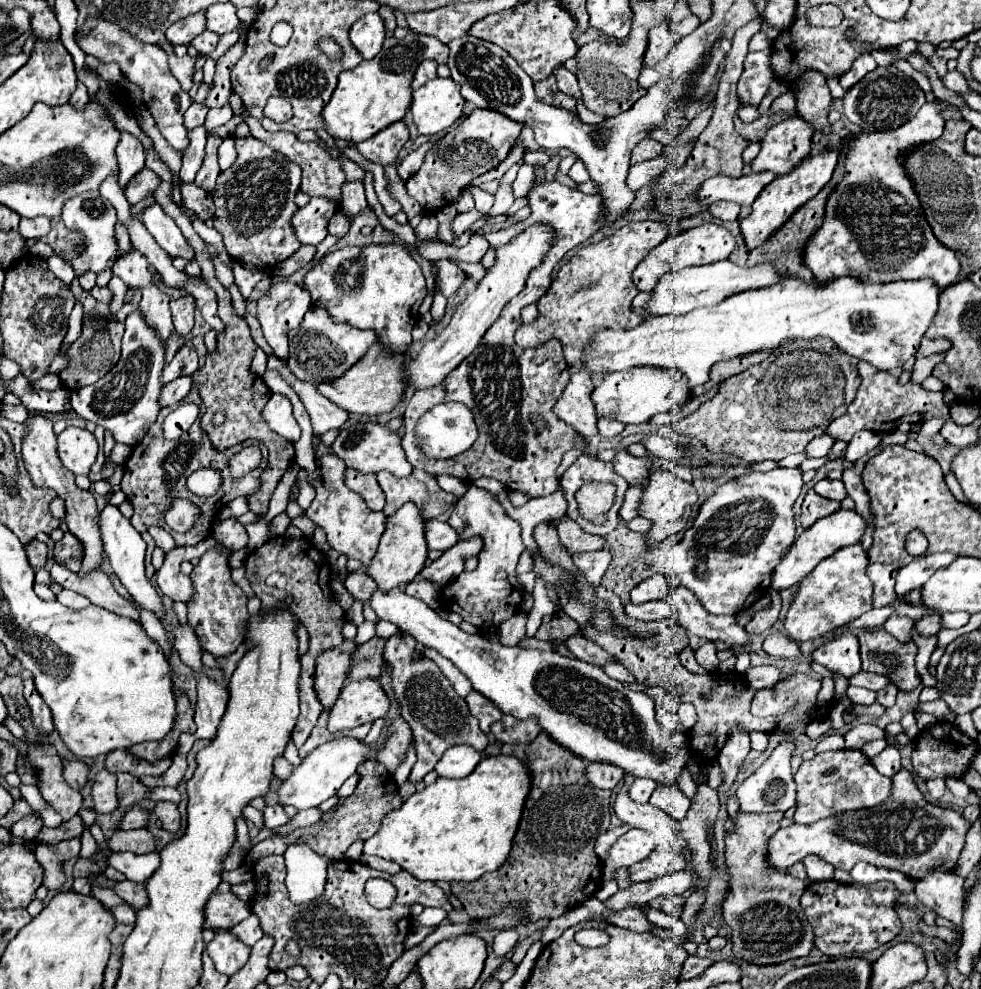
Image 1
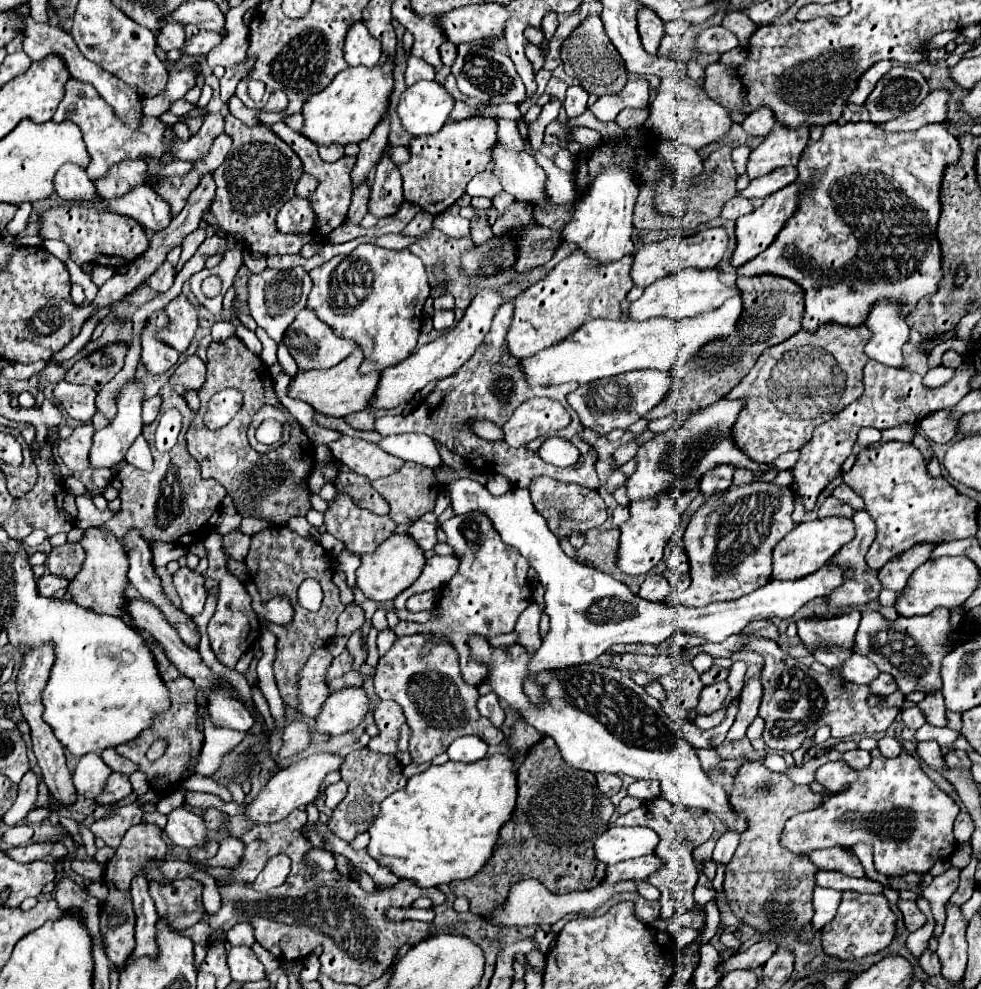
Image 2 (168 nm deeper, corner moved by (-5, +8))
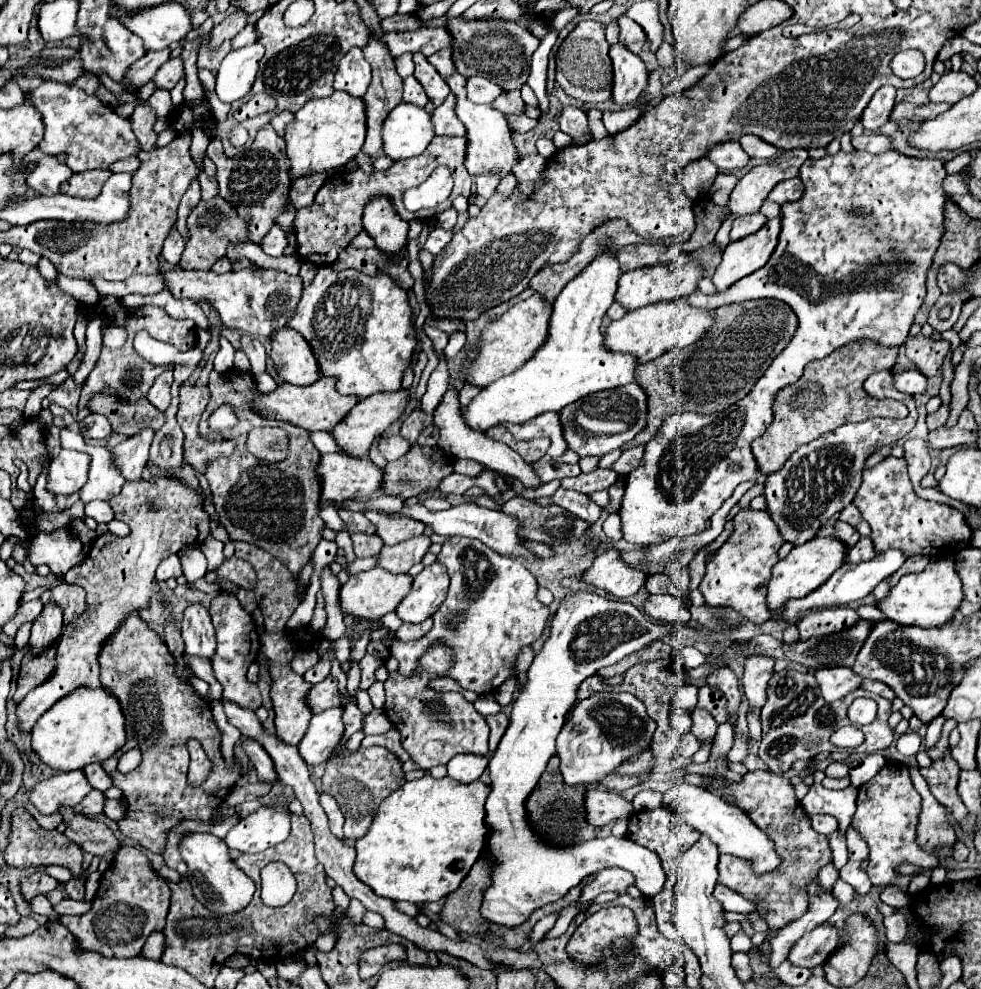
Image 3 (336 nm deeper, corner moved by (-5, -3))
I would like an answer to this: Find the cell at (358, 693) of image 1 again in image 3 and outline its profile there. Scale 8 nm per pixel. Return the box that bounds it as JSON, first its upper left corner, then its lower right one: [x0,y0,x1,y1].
[298,707,344,765]

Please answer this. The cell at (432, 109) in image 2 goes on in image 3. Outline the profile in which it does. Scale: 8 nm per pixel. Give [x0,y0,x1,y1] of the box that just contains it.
[384,103,436,161]

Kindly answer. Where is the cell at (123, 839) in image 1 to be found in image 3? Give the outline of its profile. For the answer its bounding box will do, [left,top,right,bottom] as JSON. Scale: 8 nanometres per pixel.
[60,845,170,959]

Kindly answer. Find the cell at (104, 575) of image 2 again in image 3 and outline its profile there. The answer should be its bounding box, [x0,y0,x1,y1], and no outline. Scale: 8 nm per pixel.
[100,611,242,853]

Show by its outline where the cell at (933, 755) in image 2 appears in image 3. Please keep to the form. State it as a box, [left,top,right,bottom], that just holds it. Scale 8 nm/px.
[924,717,944,751]

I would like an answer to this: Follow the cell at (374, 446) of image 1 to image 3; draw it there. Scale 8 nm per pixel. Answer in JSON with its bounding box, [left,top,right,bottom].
[320,453,384,507]

